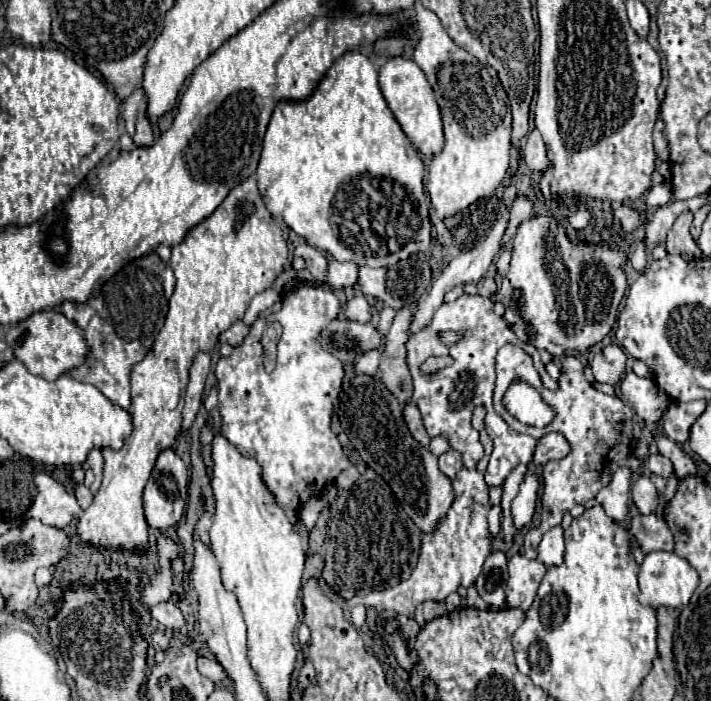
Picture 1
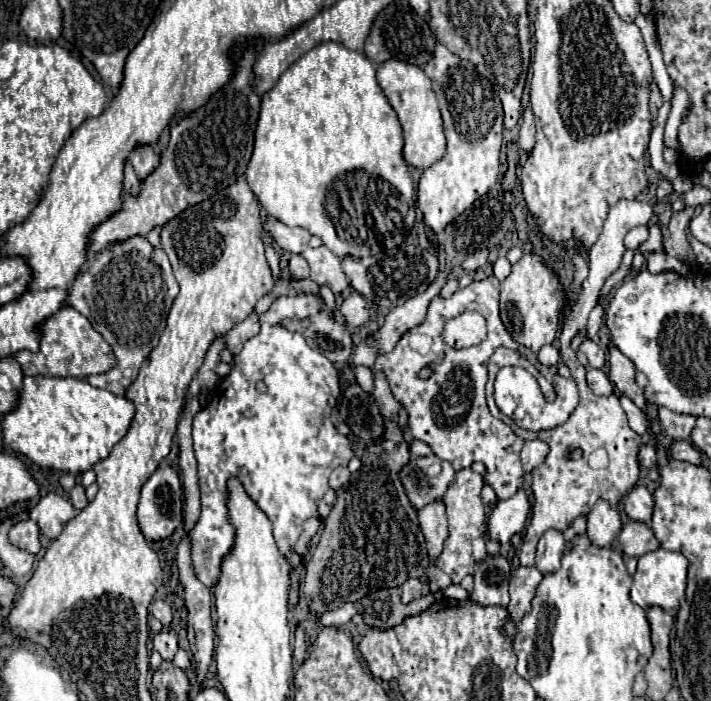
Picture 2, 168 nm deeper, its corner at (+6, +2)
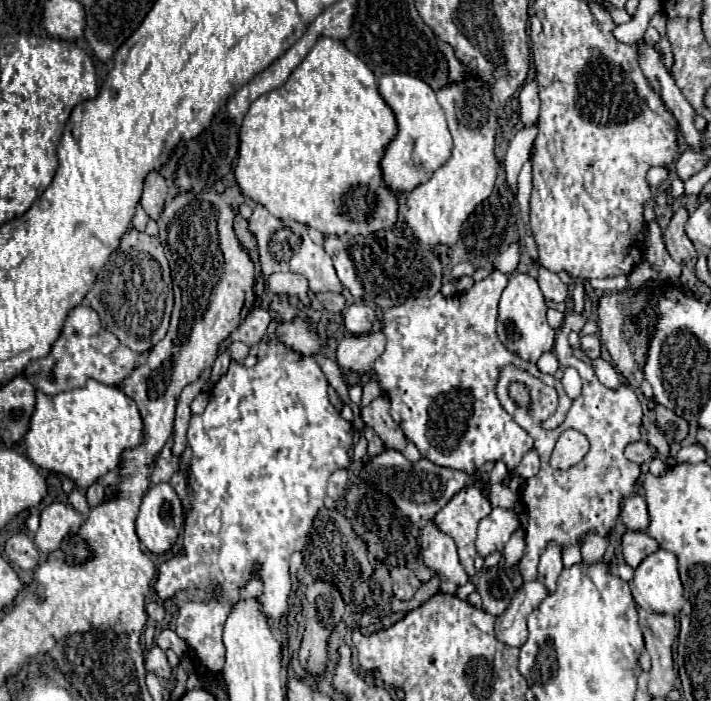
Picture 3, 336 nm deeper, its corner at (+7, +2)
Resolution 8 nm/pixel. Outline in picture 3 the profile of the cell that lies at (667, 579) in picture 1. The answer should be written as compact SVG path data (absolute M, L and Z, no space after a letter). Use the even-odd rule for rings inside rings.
M658 549L656 553L648 555L636 567L634 582L632 579L629 584L634 600L641 608L651 609L656 613L676 615L676 613L680 613L680 609L684 605L684 589L682 589L682 581L678 575L678 559L674 553L670 553L666 549Z

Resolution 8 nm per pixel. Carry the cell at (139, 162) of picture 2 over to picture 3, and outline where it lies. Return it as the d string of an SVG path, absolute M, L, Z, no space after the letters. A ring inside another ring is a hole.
M150 171L144 179L144 193L142 193L142 207L148 213L150 219L158 219L164 207L168 195L168 185L164 181L164 177L158 171Z

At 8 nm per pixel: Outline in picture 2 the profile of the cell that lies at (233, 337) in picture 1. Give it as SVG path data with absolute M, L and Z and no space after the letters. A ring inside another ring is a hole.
M251 313L243 323L235 325L227 335L225 335L225 341L227 341L227 347L229 351L235 355L239 353L239 349L243 349L243 343L253 337L255 333L259 333L259 319L255 313Z

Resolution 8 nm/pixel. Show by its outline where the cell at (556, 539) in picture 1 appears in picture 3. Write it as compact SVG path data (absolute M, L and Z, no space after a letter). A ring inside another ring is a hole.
M550 541L544 553L540 555L538 581L542 581L542 585L546 585L548 591L554 591L560 571L562 571L562 547L556 541Z

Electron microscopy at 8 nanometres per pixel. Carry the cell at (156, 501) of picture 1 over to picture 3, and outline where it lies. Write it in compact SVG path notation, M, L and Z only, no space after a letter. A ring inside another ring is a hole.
M170 483L150 487L142 499L136 533L150 553L166 553L178 539L184 525L182 501Z

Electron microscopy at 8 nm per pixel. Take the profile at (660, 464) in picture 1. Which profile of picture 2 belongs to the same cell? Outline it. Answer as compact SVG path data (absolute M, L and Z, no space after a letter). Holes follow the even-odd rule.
M641 445L639 453L637 453L637 461L639 461L641 467L653 467L655 461L657 461L655 447L653 445Z

